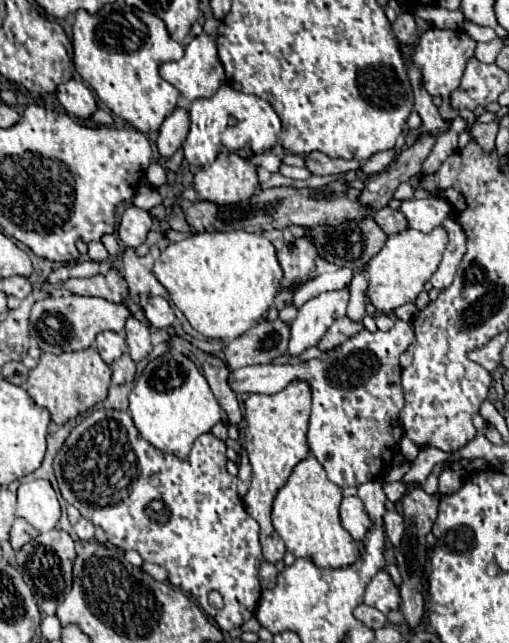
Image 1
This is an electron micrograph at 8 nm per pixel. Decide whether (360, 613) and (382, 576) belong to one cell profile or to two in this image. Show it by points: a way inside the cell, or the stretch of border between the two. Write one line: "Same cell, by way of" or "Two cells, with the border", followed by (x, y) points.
Two cells, with the border (364, 602), (367, 605), (370, 605), (371, 607), (375, 607), (375, 609), (378, 609), (379, 611), (381, 611), (381, 613), (386, 614)

